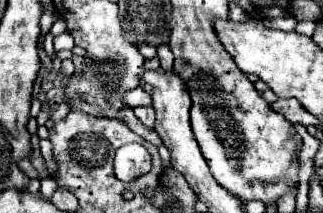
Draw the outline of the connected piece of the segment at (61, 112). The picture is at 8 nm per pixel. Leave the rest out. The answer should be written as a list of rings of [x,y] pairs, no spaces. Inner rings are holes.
[[[64,98],[63,102],[57,107],[56,111],[54,112],[51,120],[48,119],[45,126],[48,129],[51,129],[58,121],[64,119],[70,111],[71,111],[71,108],[66,98]]]

